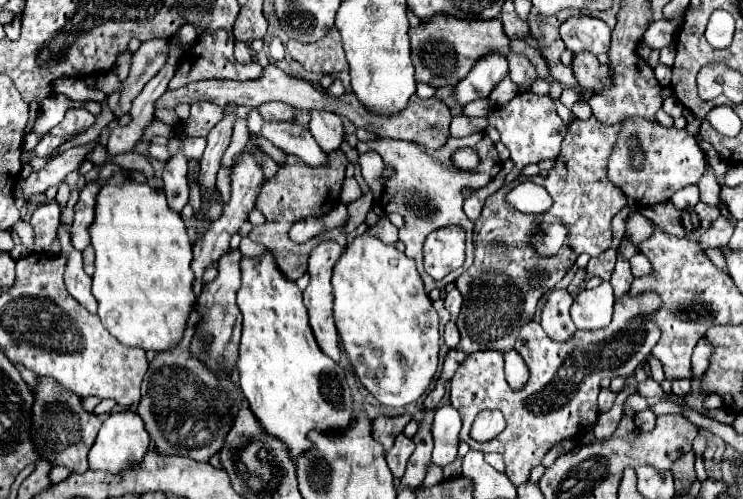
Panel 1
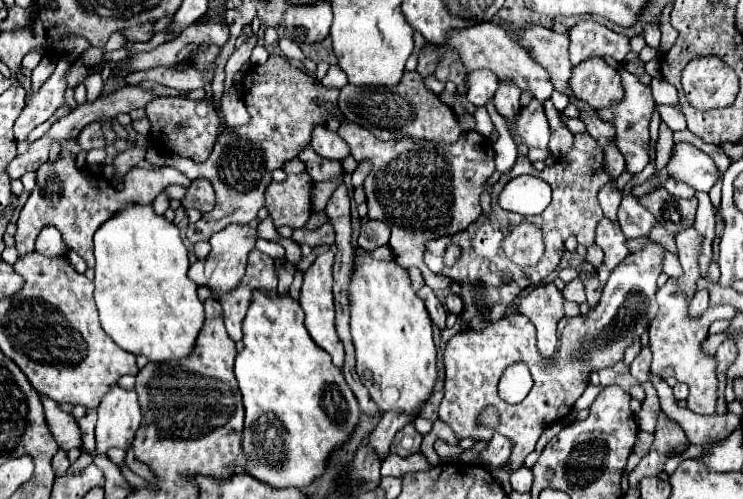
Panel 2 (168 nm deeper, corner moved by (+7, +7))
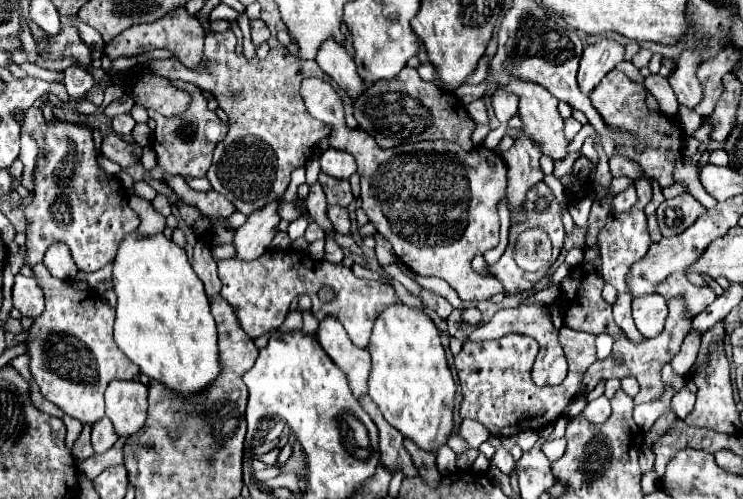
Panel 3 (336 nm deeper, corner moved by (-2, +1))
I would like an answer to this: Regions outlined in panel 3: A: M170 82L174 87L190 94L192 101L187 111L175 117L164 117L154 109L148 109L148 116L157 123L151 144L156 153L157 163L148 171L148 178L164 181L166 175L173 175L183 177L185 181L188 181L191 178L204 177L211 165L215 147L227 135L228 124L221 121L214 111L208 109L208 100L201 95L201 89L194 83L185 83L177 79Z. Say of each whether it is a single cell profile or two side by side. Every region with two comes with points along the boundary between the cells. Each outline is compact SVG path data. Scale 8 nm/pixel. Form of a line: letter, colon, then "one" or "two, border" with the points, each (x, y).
A: one

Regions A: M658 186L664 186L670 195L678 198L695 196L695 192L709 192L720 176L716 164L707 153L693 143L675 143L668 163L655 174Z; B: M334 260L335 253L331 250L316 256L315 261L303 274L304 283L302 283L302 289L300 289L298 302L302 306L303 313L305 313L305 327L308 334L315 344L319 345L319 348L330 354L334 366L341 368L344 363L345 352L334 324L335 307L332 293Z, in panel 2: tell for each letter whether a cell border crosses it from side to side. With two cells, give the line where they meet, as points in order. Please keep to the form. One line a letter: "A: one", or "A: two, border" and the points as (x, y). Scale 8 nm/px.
A: two, border (663, 185), (670, 177), (683, 182), (695, 191)
B: one

